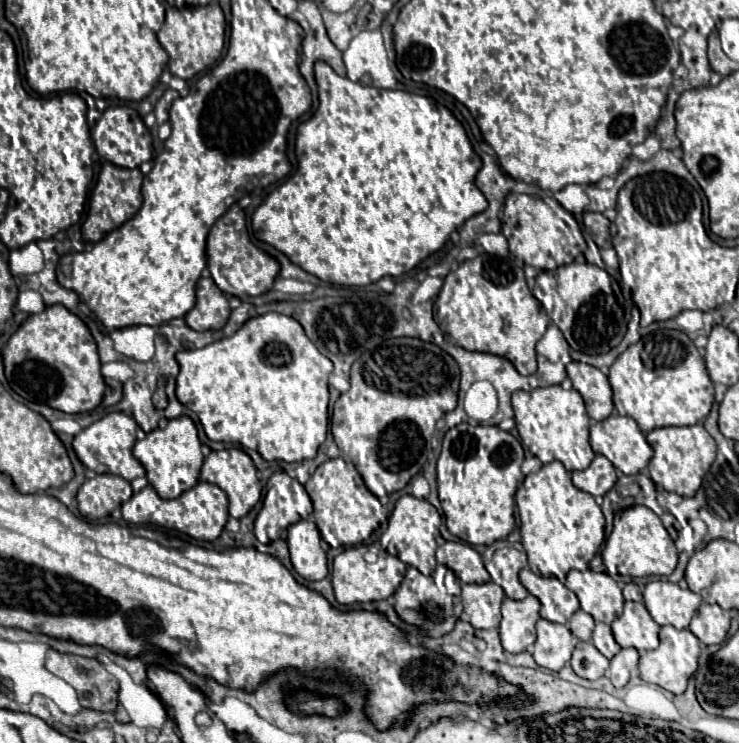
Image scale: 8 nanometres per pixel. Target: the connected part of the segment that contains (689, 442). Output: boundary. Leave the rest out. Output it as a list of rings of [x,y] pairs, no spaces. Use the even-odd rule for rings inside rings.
[[[694,424],[694,426],[682,426],[682,428],[678,426],[656,428],[646,434],[646,440],[654,450],[654,456],[648,464],[652,482],[664,488],[666,492],[676,492],[680,496],[694,496],[702,484],[702,478],[706,476],[706,472],[710,470],[716,458],[716,442],[704,430],[704,426]]]

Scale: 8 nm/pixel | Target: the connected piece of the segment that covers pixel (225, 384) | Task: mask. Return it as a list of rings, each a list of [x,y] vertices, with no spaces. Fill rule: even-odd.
[[[278,312],[250,318],[236,334],[216,340],[200,350],[184,350],[176,354],[180,374],[176,378],[178,400],[198,414],[202,428],[210,440],[232,442],[256,450],[264,460],[302,462],[316,456],[318,446],[328,432],[328,376],[332,362],[318,352],[308,340],[302,326]]]

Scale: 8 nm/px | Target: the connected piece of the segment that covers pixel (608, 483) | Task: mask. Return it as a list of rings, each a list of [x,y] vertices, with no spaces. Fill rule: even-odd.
[[[600,454],[592,460],[592,464],[586,470],[572,472],[572,482],[576,488],[592,494],[592,496],[604,496],[614,484],[616,484],[616,470],[602,458]]]

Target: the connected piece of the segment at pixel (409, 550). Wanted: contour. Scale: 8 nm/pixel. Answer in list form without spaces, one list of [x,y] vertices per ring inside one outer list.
[[[406,494],[396,502],[394,512],[390,516],[390,522],[388,522],[388,528],[381,535],[379,542],[386,552],[390,552],[392,556],[400,558],[404,564],[414,566],[422,574],[428,576],[428,574],[434,572],[434,568],[437,566],[434,552],[438,547],[436,536],[440,534],[441,524],[442,519],[438,510],[428,500],[420,500],[420,498],[414,498],[414,496]]]

